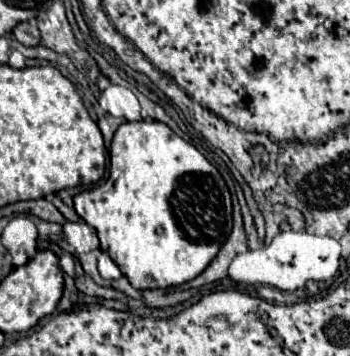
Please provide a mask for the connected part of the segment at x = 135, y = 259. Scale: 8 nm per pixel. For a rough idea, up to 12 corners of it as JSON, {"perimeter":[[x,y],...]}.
{"perimeter":[[157,120],[117,128],[75,196],[133,288],[179,286],[231,234],[217,168]]}

